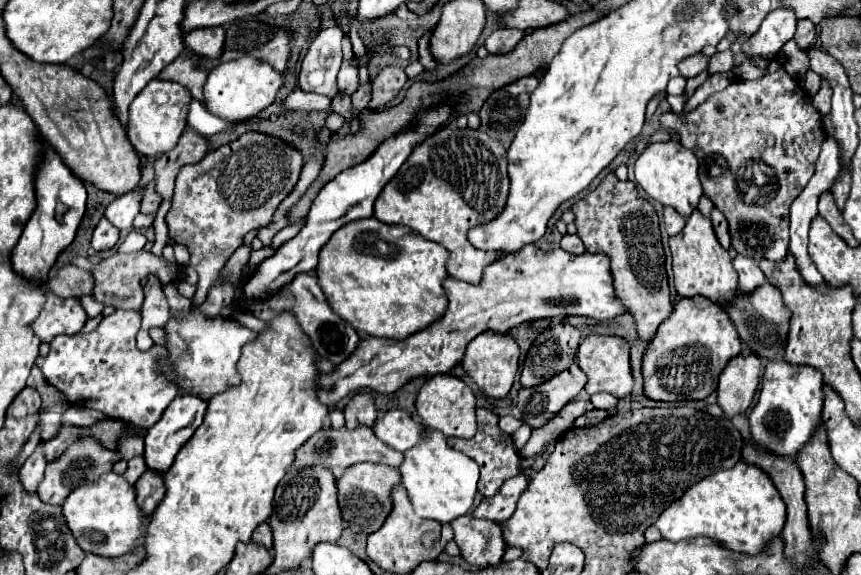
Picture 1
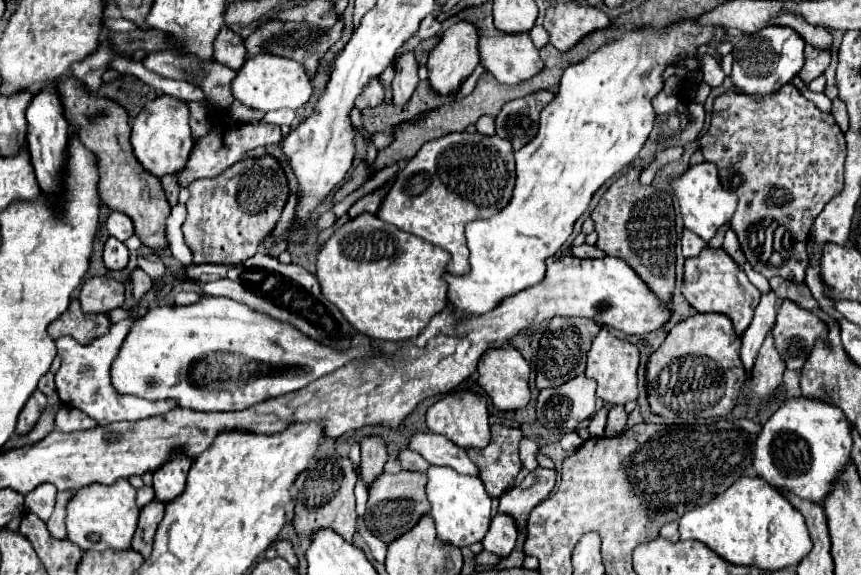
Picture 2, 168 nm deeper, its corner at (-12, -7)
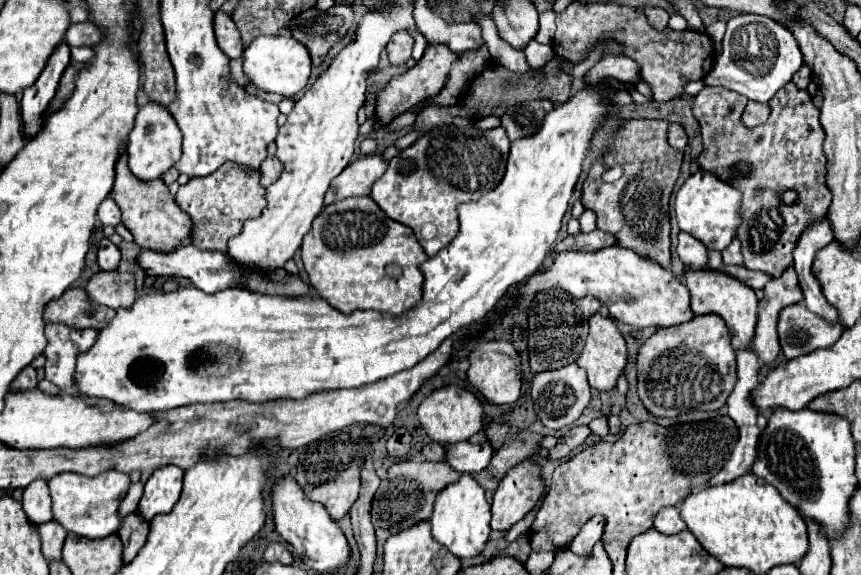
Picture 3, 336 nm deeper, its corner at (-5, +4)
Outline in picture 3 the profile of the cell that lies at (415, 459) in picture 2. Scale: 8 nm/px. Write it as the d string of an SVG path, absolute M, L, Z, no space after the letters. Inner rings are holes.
M437 442L425 444L423 450L421 450L421 454L423 454L427 460L431 460L431 462L441 462L441 460L445 460L445 448L443 448L443 444L437 444Z

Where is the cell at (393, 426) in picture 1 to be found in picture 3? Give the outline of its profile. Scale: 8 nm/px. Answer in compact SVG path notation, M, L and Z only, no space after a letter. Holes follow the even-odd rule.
M457 442L457 444L445 444L445 462L457 470L475 474L487 468L489 460L493 458L493 448L489 442L485 444L471 444L471 442Z

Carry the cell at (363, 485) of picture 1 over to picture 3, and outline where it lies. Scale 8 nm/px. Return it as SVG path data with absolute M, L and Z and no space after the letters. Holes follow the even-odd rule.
M403 460L403 462L393 464L387 470L387 478L381 480L373 498L373 506L371 506L371 518L377 532L377 544L383 544L389 536L417 524L419 520L429 520L437 492L457 478L459 478L459 472L455 472L447 462Z

